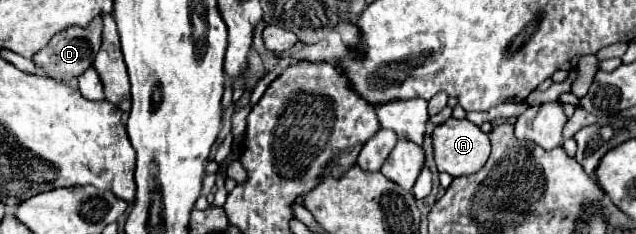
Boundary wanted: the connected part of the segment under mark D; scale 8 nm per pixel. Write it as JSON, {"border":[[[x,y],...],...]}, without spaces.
{"border":[[[94,17],[86,27],[70,25],[64,31],[56,33],[54,39],[32,59],[36,61],[38,67],[44,69],[44,73],[56,81],[68,81],[78,75],[82,75],[88,67],[92,67],[92,59],[96,57],[100,49],[100,35],[102,35],[102,19]]]}

